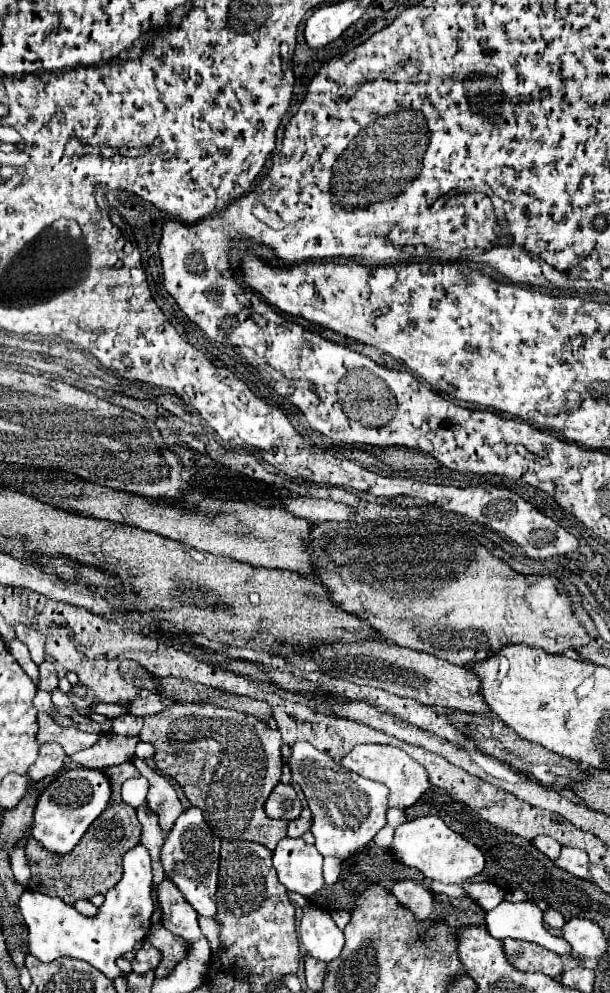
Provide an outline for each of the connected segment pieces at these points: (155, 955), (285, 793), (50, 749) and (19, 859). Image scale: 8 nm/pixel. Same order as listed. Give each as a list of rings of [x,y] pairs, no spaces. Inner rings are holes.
[[[145,942],[145,946],[131,960],[131,966],[133,966],[135,974],[145,974],[145,970],[155,970],[159,966],[159,962],[161,962],[159,950],[155,950],[155,946]]]
[[[277,784],[265,804],[265,812],[269,818],[283,818],[283,820],[299,818],[301,802],[299,802],[293,786]]]
[[[47,742],[47,744],[41,744],[39,748],[39,756],[35,760],[35,764],[29,768],[29,776],[39,782],[51,774],[57,774],[61,768],[63,768],[63,758],[65,758],[65,752],[63,748],[57,744],[57,742]]]
[[[19,844],[17,850],[11,854],[11,868],[13,868],[13,876],[15,880],[21,882],[21,886],[29,886],[29,880],[31,880],[31,874],[29,874],[29,866],[27,866],[27,858],[25,858],[25,852],[23,852],[25,844]]]

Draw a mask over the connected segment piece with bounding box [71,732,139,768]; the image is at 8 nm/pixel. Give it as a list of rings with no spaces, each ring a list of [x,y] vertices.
[[[109,732],[109,734],[101,734],[99,744],[73,754],[71,758],[79,762],[81,766],[89,766],[89,768],[115,766],[115,764],[129,762],[135,756],[137,742],[139,738],[123,738],[123,736],[115,736],[113,732]]]

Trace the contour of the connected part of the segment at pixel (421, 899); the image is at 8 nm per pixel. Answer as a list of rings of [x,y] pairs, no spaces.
[[[399,880],[395,882],[391,892],[403,906],[407,906],[415,914],[415,918],[423,920],[431,914],[431,892],[423,884],[417,884],[413,880]]]

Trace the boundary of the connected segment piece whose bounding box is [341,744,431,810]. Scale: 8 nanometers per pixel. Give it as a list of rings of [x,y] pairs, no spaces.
[[[359,744],[341,760],[341,764],[345,768],[357,772],[359,776],[365,776],[365,778],[371,778],[375,782],[381,782],[381,784],[389,786],[389,806],[391,808],[405,810],[405,808],[413,806],[419,800],[419,796],[425,794],[431,788],[425,768],[419,762],[415,762],[409,754],[405,754],[403,750],[393,748],[393,746]]]

